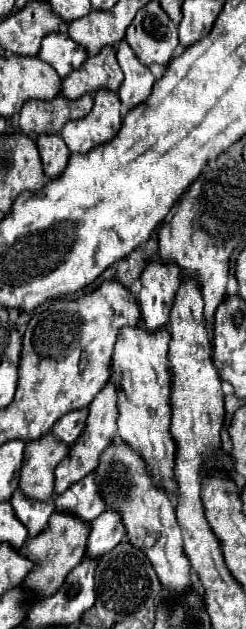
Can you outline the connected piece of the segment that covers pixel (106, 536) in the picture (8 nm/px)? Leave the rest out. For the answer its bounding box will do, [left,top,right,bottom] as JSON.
[86,510,126,560]

